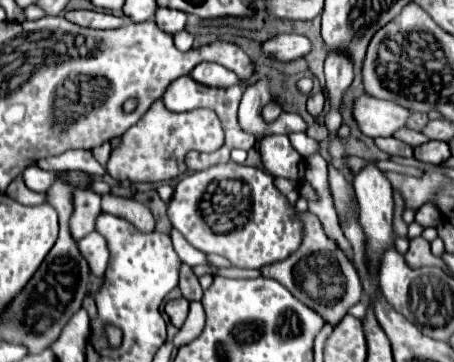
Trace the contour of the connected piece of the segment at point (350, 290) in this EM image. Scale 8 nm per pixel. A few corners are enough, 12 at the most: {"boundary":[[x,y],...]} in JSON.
{"boundary":[[303,212],[303,242],[263,266],[335,326],[363,298],[353,262]]}

